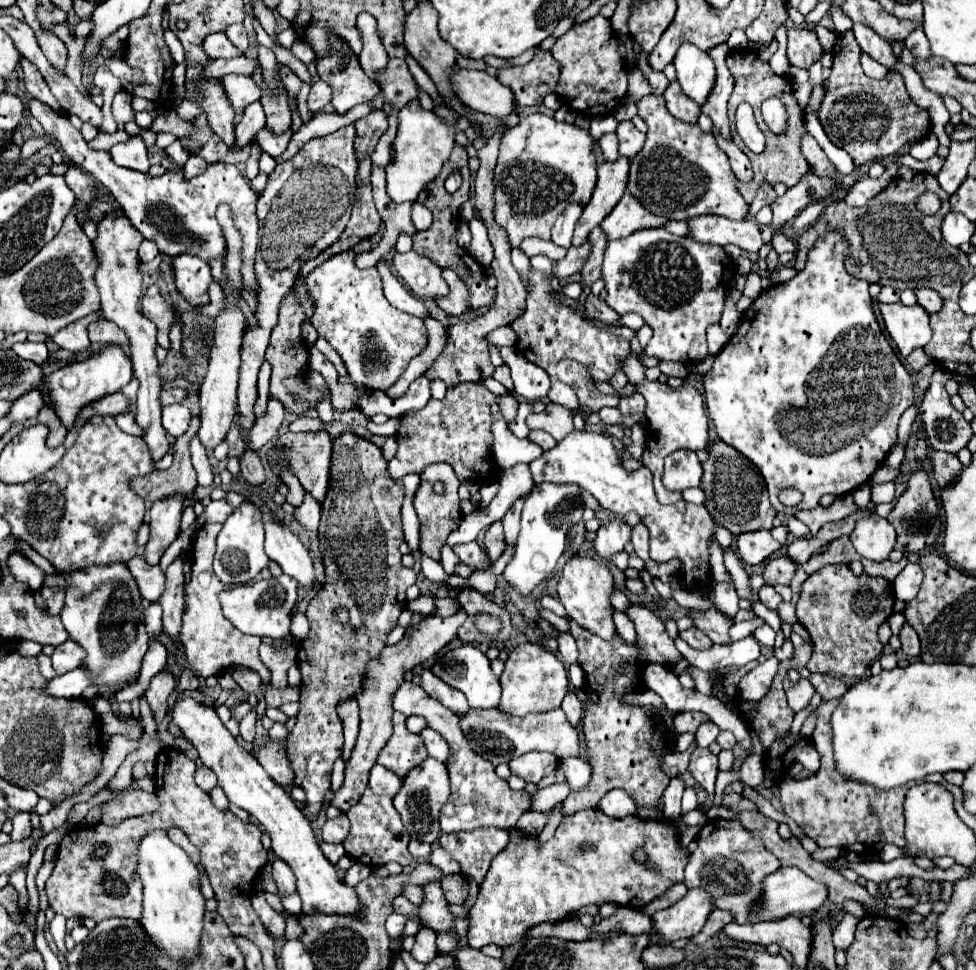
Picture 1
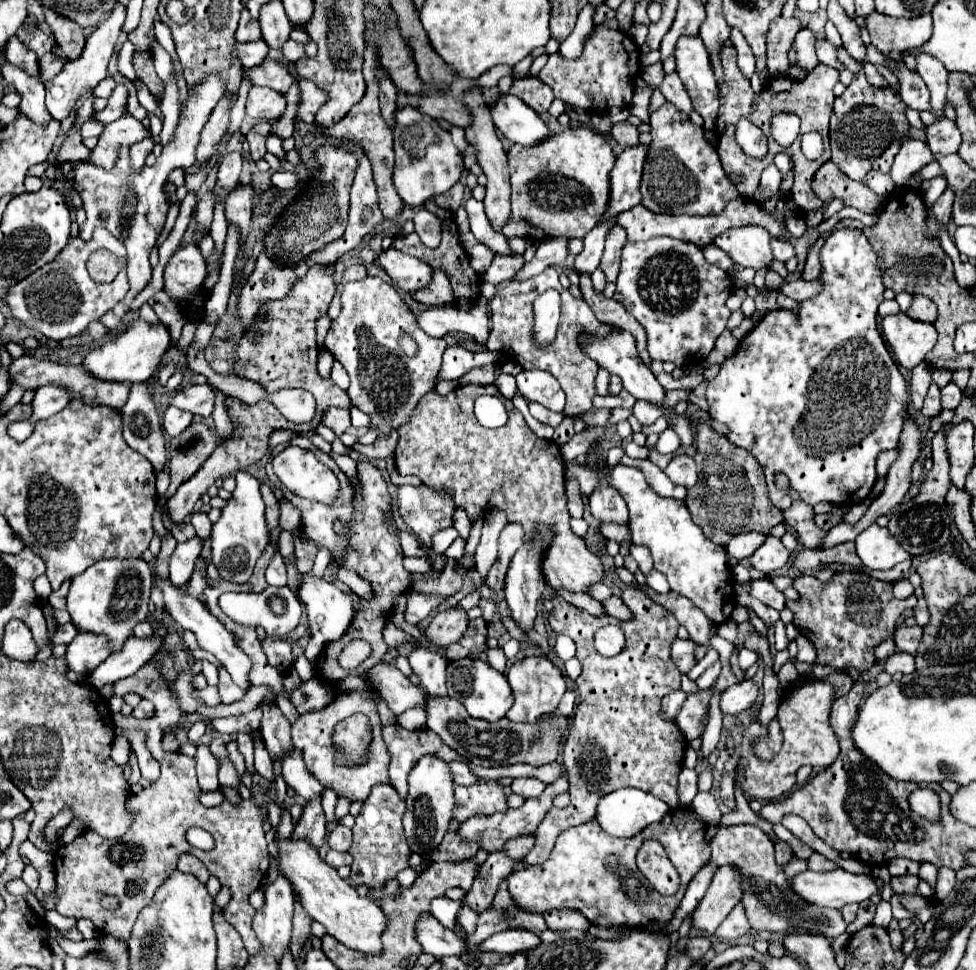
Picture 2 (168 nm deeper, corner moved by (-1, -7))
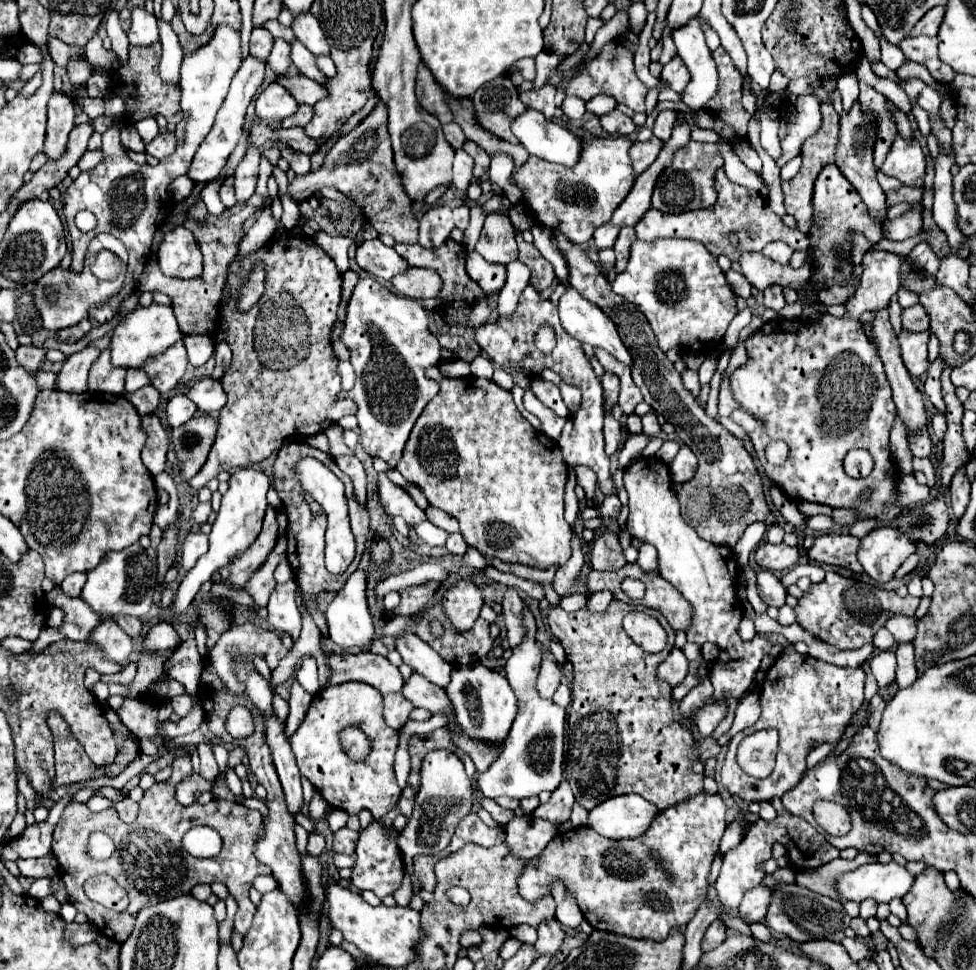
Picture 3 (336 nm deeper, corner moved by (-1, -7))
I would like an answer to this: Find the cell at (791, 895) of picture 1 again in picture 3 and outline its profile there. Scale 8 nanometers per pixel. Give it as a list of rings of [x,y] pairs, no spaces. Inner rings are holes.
[[[890,861],[886,865],[868,863],[844,873],[836,881],[836,889],[840,891],[842,899],[862,903],[864,899],[872,897],[878,903],[888,903],[894,897],[904,897],[910,891],[912,883],[914,875],[896,861]]]

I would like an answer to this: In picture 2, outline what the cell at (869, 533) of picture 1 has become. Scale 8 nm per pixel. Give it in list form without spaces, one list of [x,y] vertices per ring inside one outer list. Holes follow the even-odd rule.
[[[872,523],[856,537],[856,553],[866,567],[882,571],[892,569],[906,559],[912,559],[892,537],[892,533],[886,527],[878,527],[876,523]]]

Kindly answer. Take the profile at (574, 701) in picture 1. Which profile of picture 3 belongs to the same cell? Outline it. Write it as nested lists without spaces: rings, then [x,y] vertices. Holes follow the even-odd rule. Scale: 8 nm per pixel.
[[[562,683],[558,689],[556,689],[556,693],[554,693],[554,703],[558,703],[558,705],[562,705],[562,707],[568,707],[568,703],[570,703],[570,687],[566,685],[566,683]]]

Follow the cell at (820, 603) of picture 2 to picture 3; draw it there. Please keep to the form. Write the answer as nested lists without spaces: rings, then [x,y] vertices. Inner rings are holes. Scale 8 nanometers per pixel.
[[[826,573],[824,581],[810,585],[810,589],[798,599],[794,607],[798,623],[810,631],[814,637],[838,647],[838,649],[860,649],[872,643],[874,633],[884,627],[886,619],[892,615],[914,615],[920,599],[906,595],[904,599],[896,591],[886,591],[862,581],[846,579],[838,573]]]

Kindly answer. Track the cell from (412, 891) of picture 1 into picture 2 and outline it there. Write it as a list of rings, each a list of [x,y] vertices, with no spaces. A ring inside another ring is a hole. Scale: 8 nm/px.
[[[436,897],[430,903],[430,913],[448,929],[454,929],[454,917],[460,909],[458,901],[452,901],[448,897]]]

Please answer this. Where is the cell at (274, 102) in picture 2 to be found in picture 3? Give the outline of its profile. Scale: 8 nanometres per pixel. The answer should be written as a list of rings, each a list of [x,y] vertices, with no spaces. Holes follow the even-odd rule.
[[[270,83],[266,89],[258,93],[256,99],[256,115],[266,123],[282,121],[290,115],[294,115],[298,109],[296,99],[290,95],[288,89],[284,89],[280,83]]]

